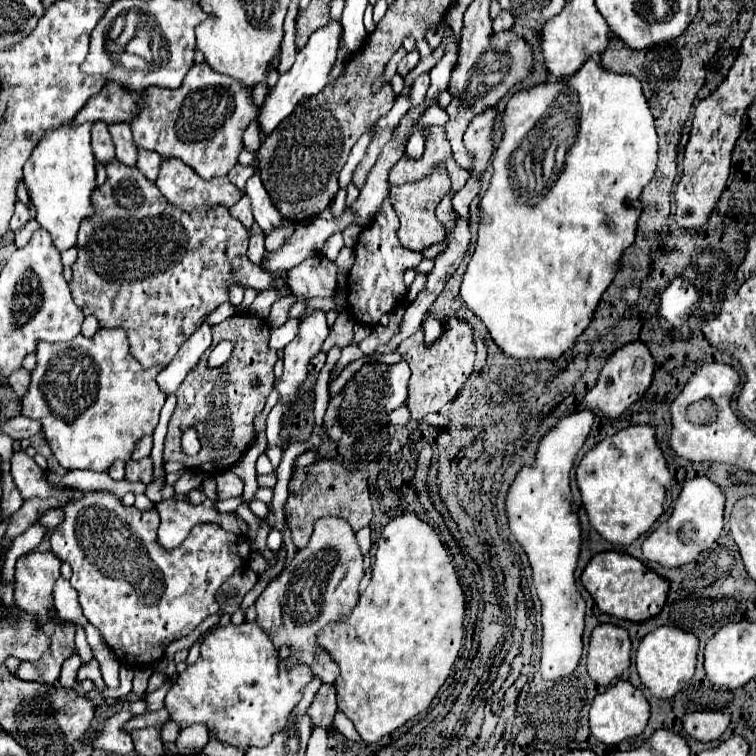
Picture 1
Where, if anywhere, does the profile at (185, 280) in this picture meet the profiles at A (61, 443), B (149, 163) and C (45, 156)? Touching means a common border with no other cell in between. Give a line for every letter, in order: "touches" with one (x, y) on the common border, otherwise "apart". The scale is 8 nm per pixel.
A: touches (128, 347)
B: touches (144, 175)
C: touches (87, 218)

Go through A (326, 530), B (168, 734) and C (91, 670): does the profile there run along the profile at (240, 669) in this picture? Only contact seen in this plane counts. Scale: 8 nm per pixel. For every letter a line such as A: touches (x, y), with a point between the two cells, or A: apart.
A: touches (267, 634)
B: touches (176, 722)
C: apart

